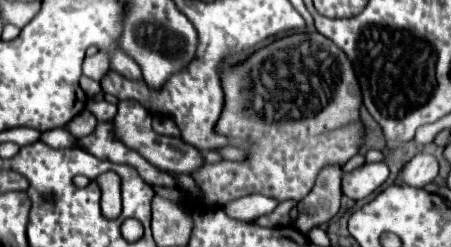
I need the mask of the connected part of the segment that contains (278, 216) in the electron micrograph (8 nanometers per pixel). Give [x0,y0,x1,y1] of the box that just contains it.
[252,202,294,228]

